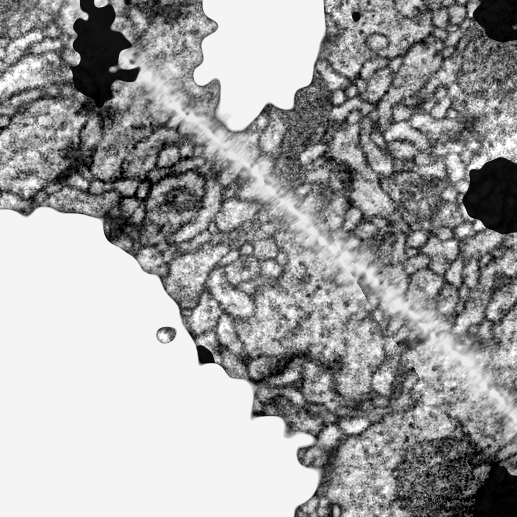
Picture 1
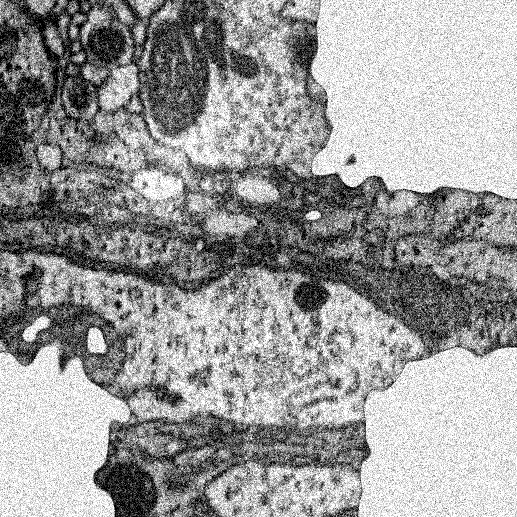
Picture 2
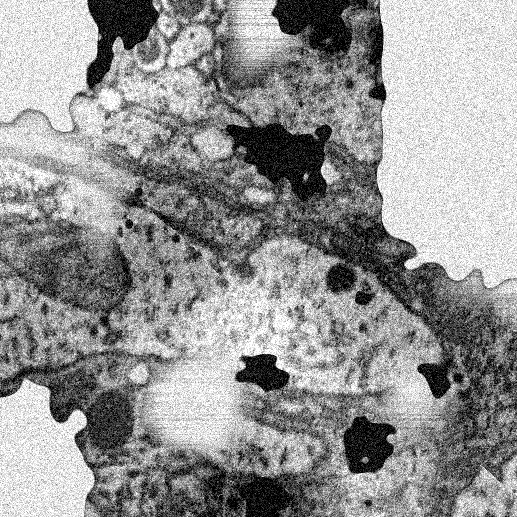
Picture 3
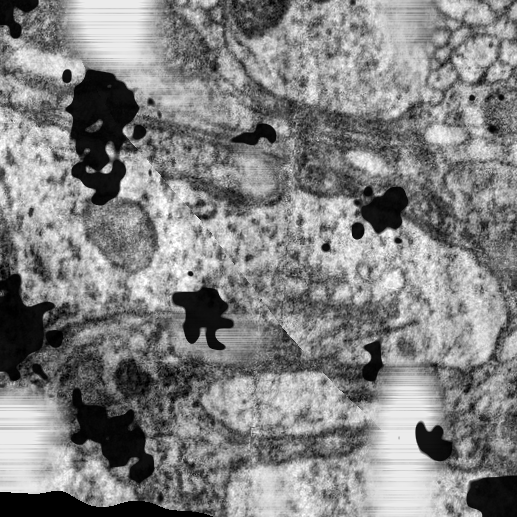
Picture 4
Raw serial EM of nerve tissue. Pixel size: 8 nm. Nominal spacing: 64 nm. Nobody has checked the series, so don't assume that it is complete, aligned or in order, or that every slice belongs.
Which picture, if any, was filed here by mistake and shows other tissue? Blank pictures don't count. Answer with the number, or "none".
1

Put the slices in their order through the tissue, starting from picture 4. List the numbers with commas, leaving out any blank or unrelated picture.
4, 2, 3

